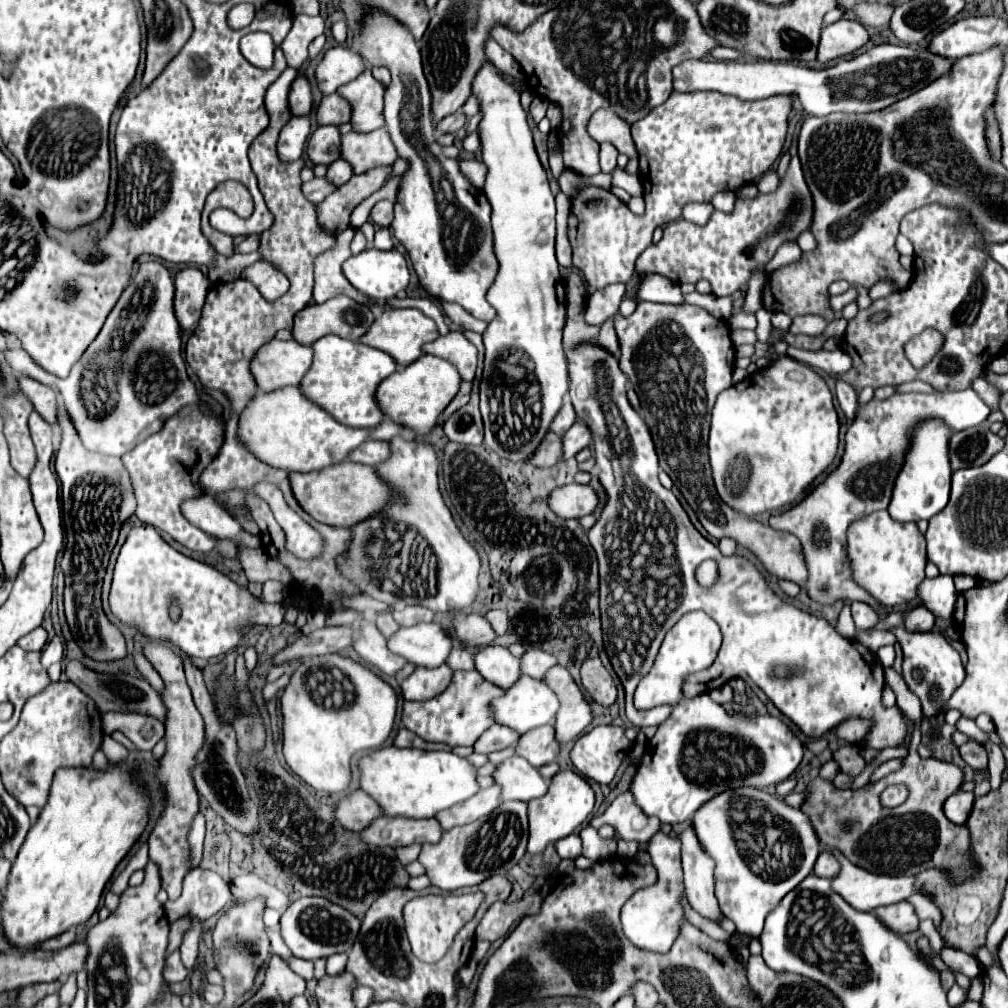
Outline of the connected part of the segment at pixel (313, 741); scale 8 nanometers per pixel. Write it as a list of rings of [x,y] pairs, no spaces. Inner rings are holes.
[[[341,654],[305,658],[281,696],[285,762],[311,788],[329,794],[345,792],[351,782],[351,758],[355,752],[383,746],[393,730],[395,712],[393,688],[363,664]]]

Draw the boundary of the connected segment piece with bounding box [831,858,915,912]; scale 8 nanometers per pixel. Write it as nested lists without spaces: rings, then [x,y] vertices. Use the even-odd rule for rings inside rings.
[[[839,858],[841,872],[831,878],[833,890],[841,894],[841,898],[857,908],[859,912],[873,912],[877,906],[887,906],[909,898],[915,892],[913,878],[893,878],[871,874],[845,858]]]

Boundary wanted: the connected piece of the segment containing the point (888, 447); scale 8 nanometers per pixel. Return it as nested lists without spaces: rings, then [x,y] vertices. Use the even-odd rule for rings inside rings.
[[[975,390],[933,394],[909,392],[893,394],[887,400],[871,398],[867,404],[859,404],[857,416],[845,434],[845,452],[839,466],[791,510],[769,518],[771,528],[795,532],[799,538],[805,564],[811,568],[811,582],[821,582],[821,586],[827,586],[827,592],[821,592],[821,604],[831,606],[839,600],[863,600],[867,604],[875,604],[875,600],[851,580],[845,532],[851,522],[889,506],[893,484],[901,470],[915,424],[925,418],[943,418],[955,432],[959,432],[983,424],[989,412],[991,408],[981,402]]]

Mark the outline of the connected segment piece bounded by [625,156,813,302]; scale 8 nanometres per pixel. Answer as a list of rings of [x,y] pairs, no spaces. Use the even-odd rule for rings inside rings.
[[[793,156],[785,178],[773,194],[757,194],[753,200],[737,200],[733,214],[715,210],[705,226],[695,226],[683,218],[667,224],[663,238],[637,258],[635,274],[625,284],[625,298],[639,302],[637,286],[645,274],[659,274],[675,284],[695,284],[705,278],[713,284],[715,296],[729,296],[749,280],[753,268],[763,268],[783,242],[797,240],[801,232],[809,230],[811,218],[813,198],[805,184],[799,158]]]

